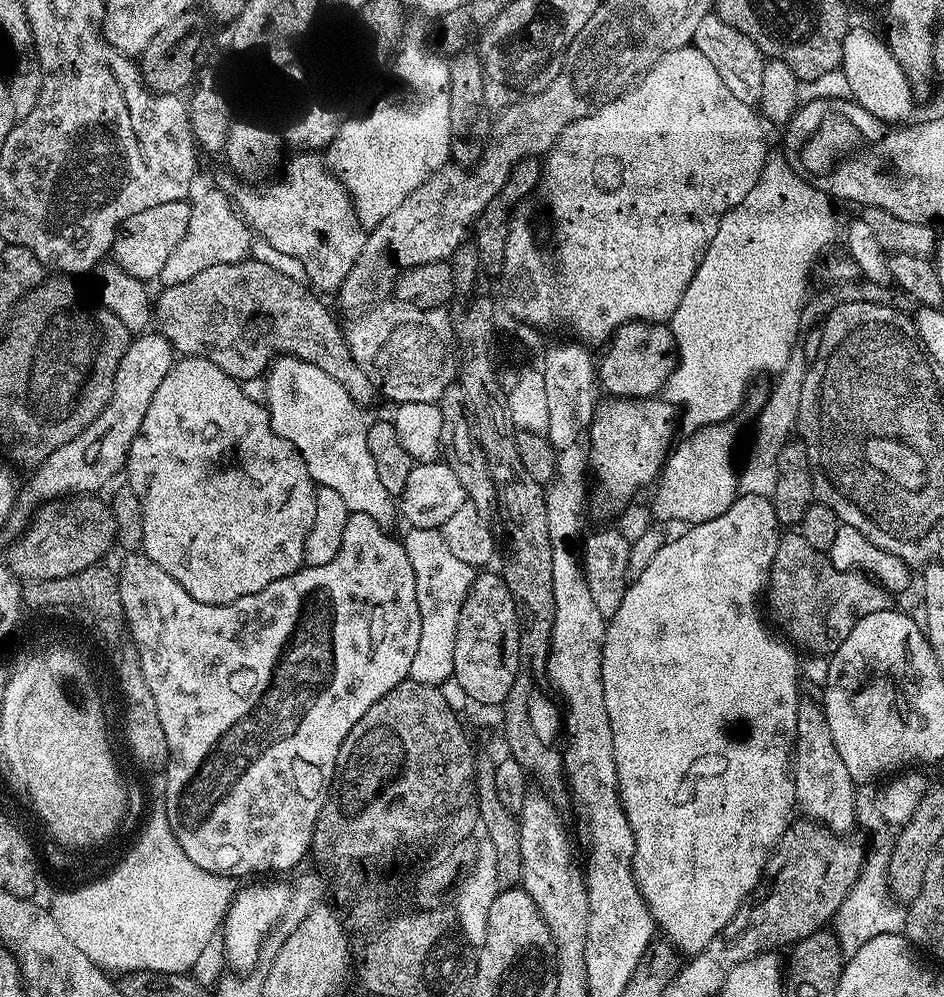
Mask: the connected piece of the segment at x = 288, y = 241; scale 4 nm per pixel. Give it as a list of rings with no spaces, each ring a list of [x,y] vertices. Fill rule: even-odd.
[[[300,150],[288,160],[284,177],[273,184],[251,188],[244,184],[234,192],[236,210],[263,243],[302,262],[307,283],[317,293],[339,293],[346,274],[354,270],[368,232],[358,222],[352,195],[339,176],[332,173],[325,157],[316,150]]]

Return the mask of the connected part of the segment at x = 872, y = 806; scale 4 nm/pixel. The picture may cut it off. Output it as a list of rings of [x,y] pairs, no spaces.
[[[873,783],[857,785],[855,792],[855,818],[857,825],[864,828],[871,836],[868,838],[868,849],[862,870],[855,879],[854,886],[843,899],[842,906],[836,912],[832,922],[832,930],[838,938],[841,955],[853,956],[871,938],[880,937],[882,934],[898,934],[903,931],[905,913],[901,905],[892,898],[888,888],[888,866],[890,854],[893,853],[893,834],[891,825],[882,818],[878,809],[877,798],[879,789]]]

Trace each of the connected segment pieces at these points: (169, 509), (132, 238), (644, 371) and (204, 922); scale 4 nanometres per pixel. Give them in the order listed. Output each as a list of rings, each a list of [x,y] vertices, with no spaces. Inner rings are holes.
[[[185,356],[177,359],[172,365],[170,374],[162,378],[162,386],[154,390],[154,398],[150,398],[150,410],[146,410],[146,418],[142,418],[140,433],[134,438],[134,442],[128,451],[126,465],[127,487],[138,494],[142,502],[142,534],[144,535],[143,555],[153,560],[190,598],[198,598],[203,604],[229,604],[238,598],[246,598],[246,594],[258,594],[270,582],[278,582],[278,578],[292,576],[299,568],[305,567],[304,551],[306,540],[310,534],[310,528],[314,526],[316,510],[316,489],[318,487],[312,479],[310,470],[298,454],[298,450],[286,438],[282,438],[274,430],[274,426],[268,417],[268,409],[263,403],[251,400],[244,393],[245,385],[235,380],[226,370],[214,366],[201,356]]]
[[[188,200],[178,202],[162,202],[162,206],[150,206],[150,210],[142,210],[126,218],[126,222],[120,224],[120,230],[116,234],[116,240],[112,243],[111,259],[126,274],[134,274],[134,278],[145,282],[155,281],[160,272],[166,266],[166,258],[174,254],[178,242],[186,238],[186,226],[190,226],[191,203]]]
[[[631,320],[629,324],[623,324],[618,331],[612,333],[611,340],[603,345],[602,351],[604,353],[598,357],[598,384],[603,391],[605,388],[607,395],[612,398],[642,400],[663,393],[664,386],[678,363],[676,340],[672,337],[671,327],[664,322]]]
[[[157,809],[156,819],[143,838],[143,843],[131,853],[131,859],[123,863],[120,871],[103,883],[69,887],[69,892],[60,892],[50,903],[54,922],[62,926],[62,934],[90,958],[99,968],[109,974],[129,972],[165,972],[185,974],[200,960],[200,955],[208,948],[212,935],[221,931],[224,915],[232,904],[232,897],[238,888],[233,877],[221,876],[218,872],[202,870],[186,858],[182,846],[172,833],[170,822]]]

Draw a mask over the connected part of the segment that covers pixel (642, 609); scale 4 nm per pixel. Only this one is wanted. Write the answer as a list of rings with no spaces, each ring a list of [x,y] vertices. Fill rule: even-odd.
[[[740,494],[724,514],[712,521],[694,524],[683,529],[681,536],[669,539],[651,559],[650,566],[627,585],[622,604],[604,629],[602,650],[602,686],[606,694],[606,714],[610,714],[610,730],[614,734],[614,762],[618,774],[620,801],[634,834],[632,873],[638,890],[657,924],[676,951],[695,954],[734,918],[734,914],[756,891],[776,844],[788,825],[793,823],[798,805],[796,787],[792,781],[792,745],[796,742],[796,711],[801,693],[796,693],[798,680],[797,653],[787,639],[781,638],[771,627],[764,625],[756,596],[765,595],[772,574],[774,554],[780,545],[775,506],[767,496]]]

